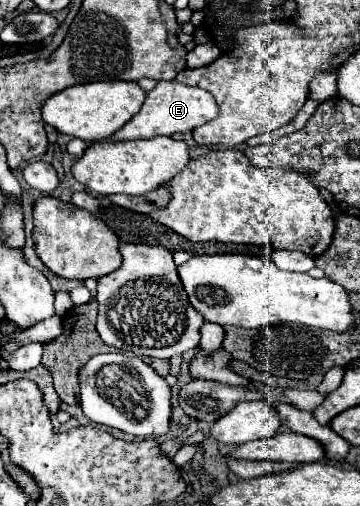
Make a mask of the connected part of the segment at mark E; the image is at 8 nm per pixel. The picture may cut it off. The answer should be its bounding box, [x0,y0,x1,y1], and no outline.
[109,81,219,141]

